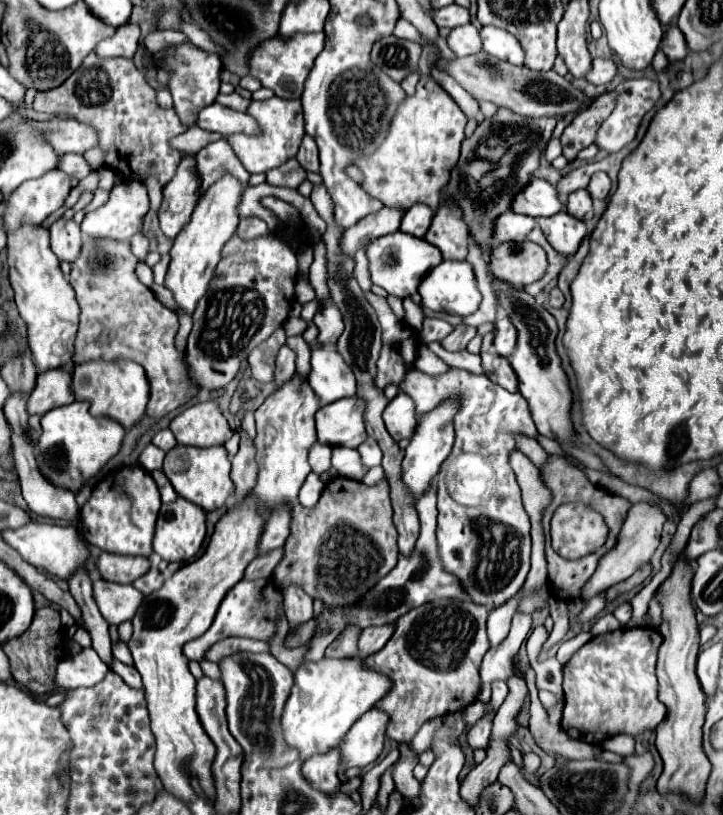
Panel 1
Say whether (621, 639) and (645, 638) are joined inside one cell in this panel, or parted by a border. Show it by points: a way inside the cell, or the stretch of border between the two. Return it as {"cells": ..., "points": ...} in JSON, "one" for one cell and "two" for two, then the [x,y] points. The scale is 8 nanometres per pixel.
{"cells":"one","points":[[633,638]]}

